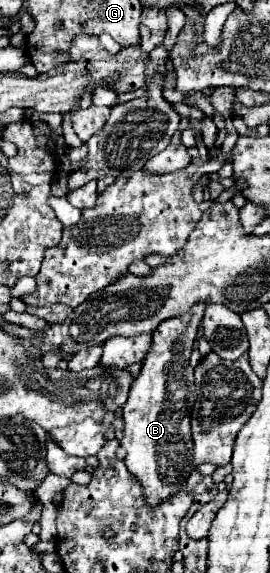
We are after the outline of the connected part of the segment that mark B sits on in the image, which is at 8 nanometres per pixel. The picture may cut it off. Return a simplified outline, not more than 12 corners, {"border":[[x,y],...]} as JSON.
{"border":[[206,304],[164,320],[122,406],[148,508],[194,470],[188,364]]}

